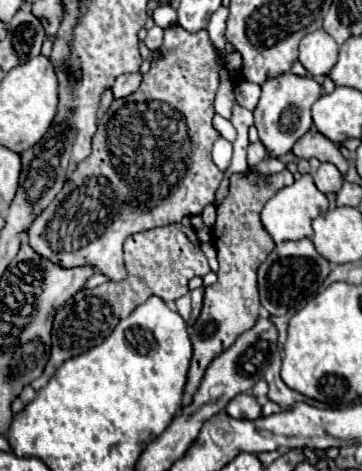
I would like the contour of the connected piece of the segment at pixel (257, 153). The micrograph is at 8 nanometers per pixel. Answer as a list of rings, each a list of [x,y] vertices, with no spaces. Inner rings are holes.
[[[261,142],[249,144],[249,148],[247,148],[247,162],[251,166],[257,164],[257,162],[261,162],[261,160],[265,160],[265,158],[267,158],[267,152],[265,152],[265,146]]]

